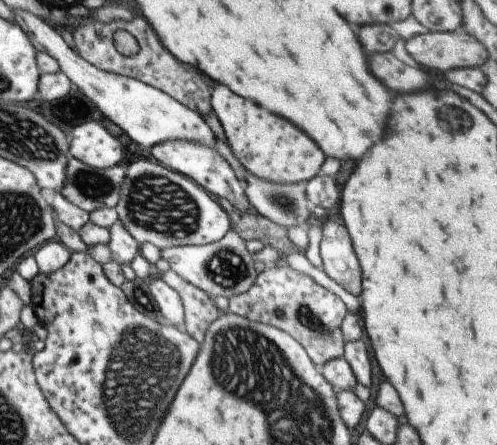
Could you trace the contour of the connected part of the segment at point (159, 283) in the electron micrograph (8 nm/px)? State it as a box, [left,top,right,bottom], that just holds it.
[148,278,185,328]

